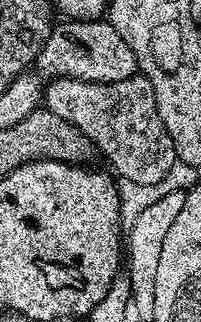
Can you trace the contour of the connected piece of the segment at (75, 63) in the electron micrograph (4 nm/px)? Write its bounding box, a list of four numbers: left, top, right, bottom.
[36,18,138,83]

